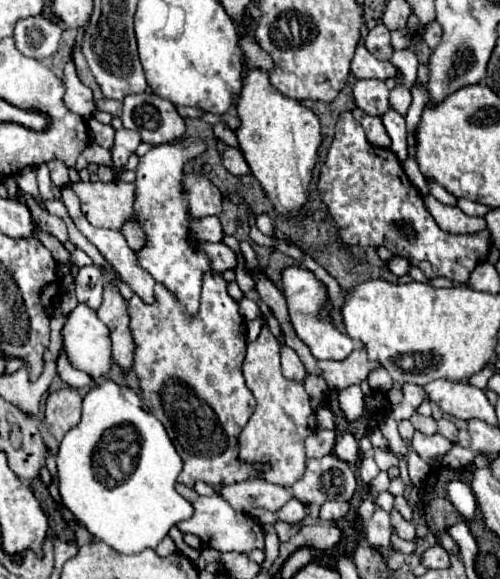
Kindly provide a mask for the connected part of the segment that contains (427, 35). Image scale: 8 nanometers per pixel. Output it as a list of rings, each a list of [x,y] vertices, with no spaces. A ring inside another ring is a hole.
[[[430,22],[426,26],[426,32],[424,32],[424,42],[428,44],[430,50],[434,50],[440,44],[440,40],[442,40],[442,28],[440,28],[440,24],[438,22]]]

